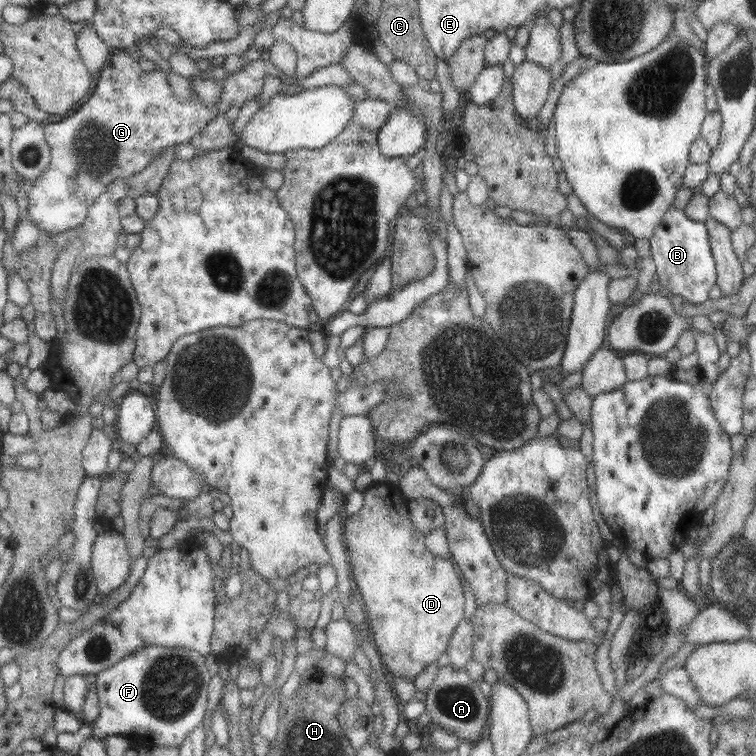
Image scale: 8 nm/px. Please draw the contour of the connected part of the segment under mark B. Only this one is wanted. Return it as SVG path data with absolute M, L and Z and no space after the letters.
M671 206L654 230L650 242L652 258L656 264L655 281L668 296L680 296L690 304L706 302L708 292L717 281L715 261L711 252L709 234L703 223L691 219L682 209Z

